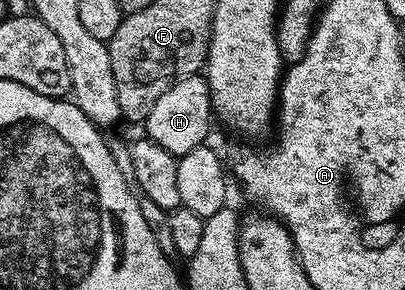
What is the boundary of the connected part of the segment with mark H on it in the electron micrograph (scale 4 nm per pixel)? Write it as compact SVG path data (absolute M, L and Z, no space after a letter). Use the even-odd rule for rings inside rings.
M202 74L187 75L183 79L176 79L173 86L165 89L161 97L157 97L157 105L153 105L145 124L145 135L161 145L161 149L178 157L208 142L207 134L211 131L211 123L213 124L211 90L207 80Z

